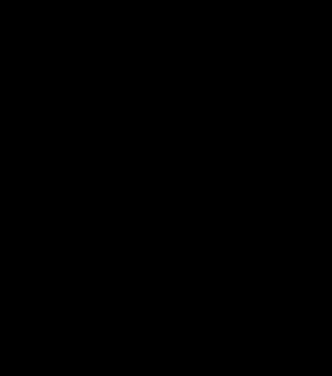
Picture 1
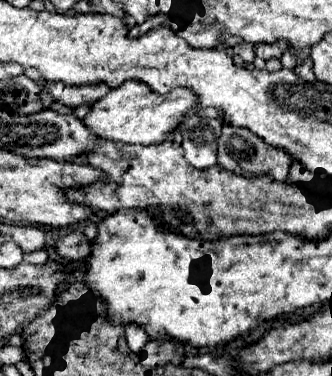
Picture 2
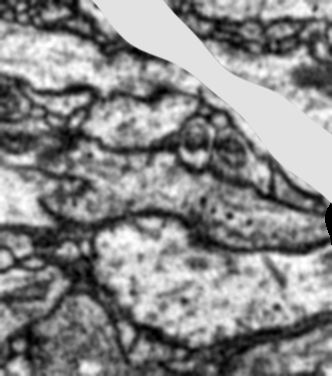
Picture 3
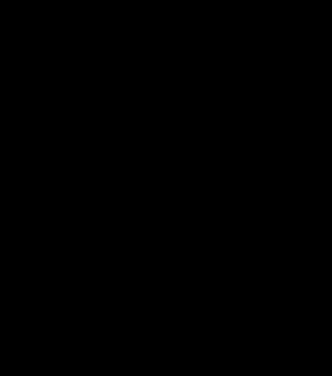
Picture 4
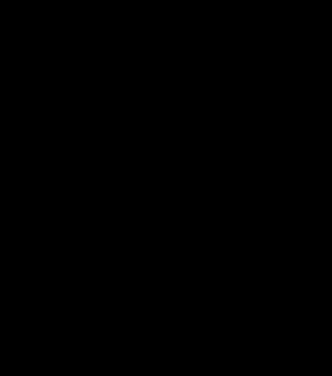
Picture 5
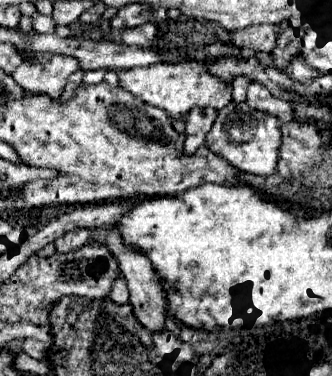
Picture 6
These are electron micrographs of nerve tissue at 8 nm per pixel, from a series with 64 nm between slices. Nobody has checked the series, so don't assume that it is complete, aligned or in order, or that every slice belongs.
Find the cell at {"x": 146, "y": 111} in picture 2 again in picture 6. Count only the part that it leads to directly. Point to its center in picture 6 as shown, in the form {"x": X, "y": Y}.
{"x": 177, "y": 88}

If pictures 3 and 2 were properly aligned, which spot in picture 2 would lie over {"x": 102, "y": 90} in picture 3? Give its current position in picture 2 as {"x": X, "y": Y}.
{"x": 116, "y": 74}

